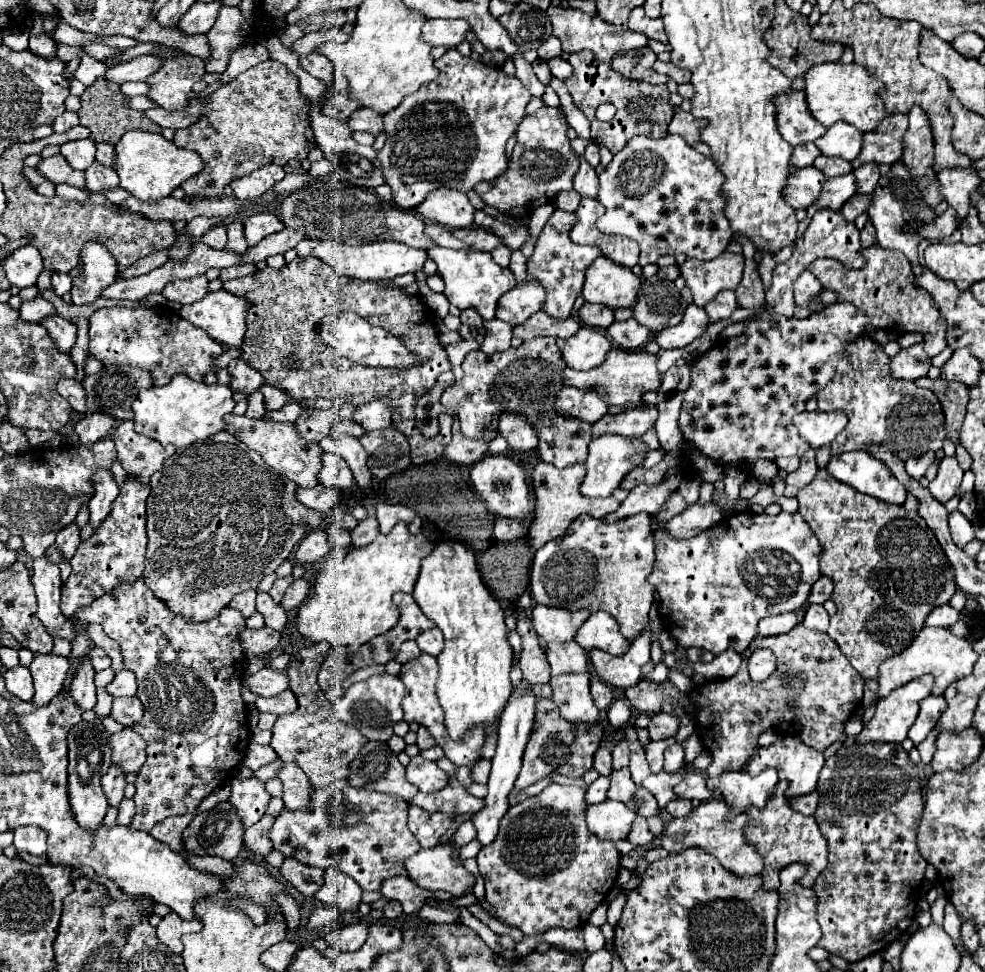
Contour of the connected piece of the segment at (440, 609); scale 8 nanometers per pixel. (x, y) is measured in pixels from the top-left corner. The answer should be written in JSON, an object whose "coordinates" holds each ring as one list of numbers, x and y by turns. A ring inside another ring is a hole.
{"coordinates":[[460,542,438,544,432,554,422,560,412,596,444,634,444,650,436,658,440,666,436,694,444,708,448,736,462,740,470,728,482,726,488,738,512,694,510,668,514,652,508,644,504,612,484,586,474,554]]}

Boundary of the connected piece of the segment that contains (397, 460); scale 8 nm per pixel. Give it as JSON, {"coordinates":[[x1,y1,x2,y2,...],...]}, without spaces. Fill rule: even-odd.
{"coordinates":[[394,426,366,432,360,436,362,446,368,454,368,468,374,478,388,478,410,466,410,444,406,434]]}

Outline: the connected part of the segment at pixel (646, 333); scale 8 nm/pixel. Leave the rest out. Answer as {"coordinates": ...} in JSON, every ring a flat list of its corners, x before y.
{"coordinates":[[624,320,624,322,614,322,610,328,608,328,608,334,610,338,626,348,626,350,636,350,636,348,642,348,648,340,650,340,650,330,640,326,636,320]]}

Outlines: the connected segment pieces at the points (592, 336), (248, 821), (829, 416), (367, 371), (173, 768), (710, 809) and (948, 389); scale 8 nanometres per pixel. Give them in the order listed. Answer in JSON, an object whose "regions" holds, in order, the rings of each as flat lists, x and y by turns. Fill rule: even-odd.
{"regions":[[[582,326,574,336,556,340,558,348,562,348,562,356,574,370,590,370,598,368,602,360,606,360,612,344,610,340,596,328]],[[234,778,230,802,236,806,238,816,244,822,244,828,256,824,266,812,270,802,270,794,266,792,266,782,258,778,248,778,248,780]],[[802,412,794,416,792,424,798,428,800,436,814,448,822,448,832,444,838,432,846,426,846,414,844,412]],[[298,256,282,268,266,266,250,276,224,282,224,288,250,302,248,330,240,358,260,370,266,384,286,390,294,400,348,398,352,406,362,406,374,398,388,398,394,406,394,416,414,416,414,404,410,404,410,408,398,408,398,404,394,404,394,400,398,400,398,388,406,388,406,396,414,400,414,396,424,396,422,392,428,392,436,378,450,370,446,350,440,346,434,330,436,316,422,296,408,296,400,288,380,288,376,282,338,276,338,272,318,258],[348,311,402,338,402,342,422,358,420,366,412,372,368,368,334,352,330,344,318,336,318,324,322,316]],[[140,576,132,584,120,584,114,592,100,596,94,604,84,606,76,612,76,618,84,624,98,622,104,632,120,644,126,670,136,674,138,698,144,704,144,716,134,730,146,740,146,762,136,778,136,814,130,822,132,828,150,832,154,824,164,822,170,816,194,814,200,802,222,784,230,770,234,770,242,758,250,740,250,730,246,724,246,704,240,696,240,678,244,652,240,648,238,634,246,628,242,612,226,606,220,616,206,622,192,622,178,616,166,608,162,600,146,586,146,578]],[[712,800,712,802,704,802,700,806,696,806,688,816,682,818,674,818,666,830,662,832,662,848,666,848,670,854,678,854,686,848,702,848,704,852,712,854,714,858,718,858,718,862,728,868,730,872,738,874,738,876,746,876,746,874,760,874,764,864,762,864,762,854,754,848,754,844,750,844,746,840,746,824,750,822,750,814,742,812,732,820,726,820,726,814,730,812,730,806,722,800]],[[928,376,920,378,916,384,932,390,946,414,946,432,952,442,958,442,958,432,966,414,966,404,968,404,968,386,958,384,958,382,948,382,948,380,930,380]]]}

